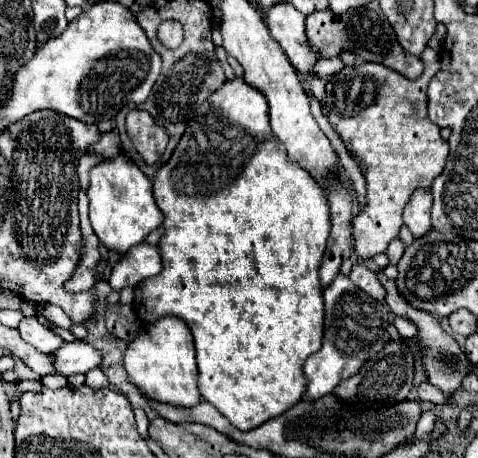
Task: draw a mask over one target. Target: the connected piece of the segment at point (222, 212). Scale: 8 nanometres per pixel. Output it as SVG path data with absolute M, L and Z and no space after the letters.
M244 78L226 80L198 110L194 120L188 124L184 136L180 138L180 144L176 146L172 158L156 172L154 178L154 198L158 202L158 208L164 214L164 228L166 234L160 240L160 252L164 258L164 270L154 276L142 280L134 290L134 310L142 322L154 322L162 316L178 316L186 320L190 326L194 340L196 340L196 360L200 368L198 376L198 388L206 402L216 406L238 430L246 432L252 428L258 428L270 418L276 418L284 414L288 408L292 408L296 402L302 400L306 392L306 376L304 376L304 362L310 354L318 352L322 346L322 334L324 334L324 300L322 300L322 284L318 278L320 260L326 250L326 242L330 236L330 208L324 188L304 172L296 162L290 162L286 156L284 144L272 136L270 124L268 124L268 104L264 104L264 96L256 92L252 86L244 82Z

